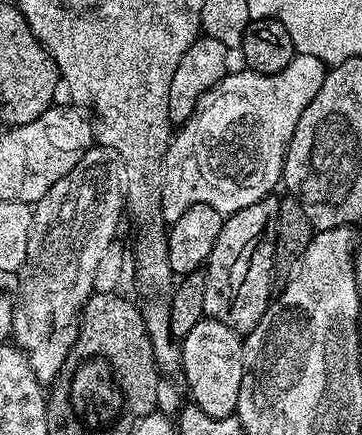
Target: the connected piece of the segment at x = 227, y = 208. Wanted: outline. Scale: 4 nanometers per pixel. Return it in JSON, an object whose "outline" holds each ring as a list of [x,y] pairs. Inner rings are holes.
{"outline":[[[295,53],[293,60],[288,64],[288,68],[284,68],[275,74],[261,74],[255,70],[247,70],[245,68],[239,68],[235,74],[230,74],[231,72],[223,73],[222,77],[217,79],[214,85],[210,87],[210,90],[204,92],[204,96],[200,96],[192,116],[186,117],[179,125],[182,127],[179,130],[177,127],[173,131],[170,146],[166,150],[166,159],[162,165],[163,219],[167,223],[172,224],[180,216],[184,216],[184,212],[188,212],[188,208],[192,208],[192,204],[212,204],[212,208],[216,208],[216,212],[229,216],[240,212],[244,208],[248,208],[248,204],[256,204],[262,198],[271,197],[275,193],[274,185],[279,185],[282,182],[282,165],[286,159],[286,149],[292,140],[292,132],[296,132],[296,124],[300,120],[304,108],[308,108],[308,104],[312,104],[312,96],[316,96],[316,92],[320,92],[320,84],[324,84],[327,69],[326,63],[321,62],[316,56]]]}

